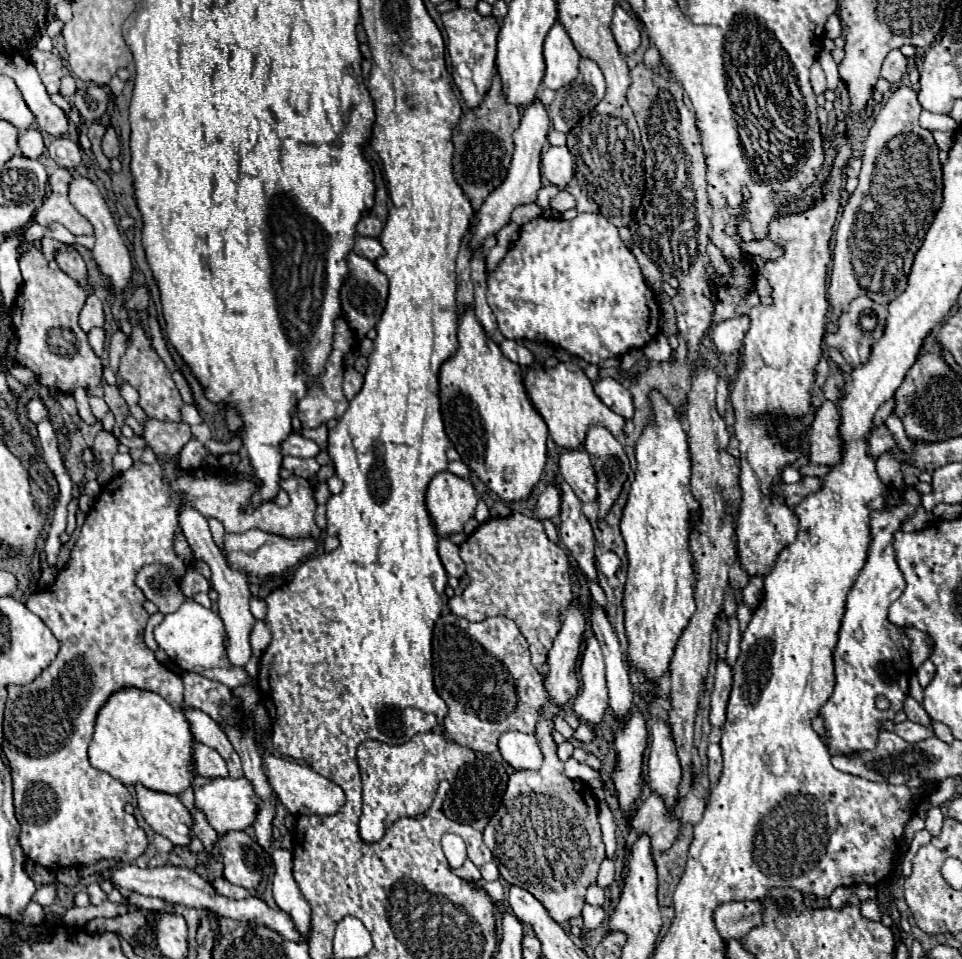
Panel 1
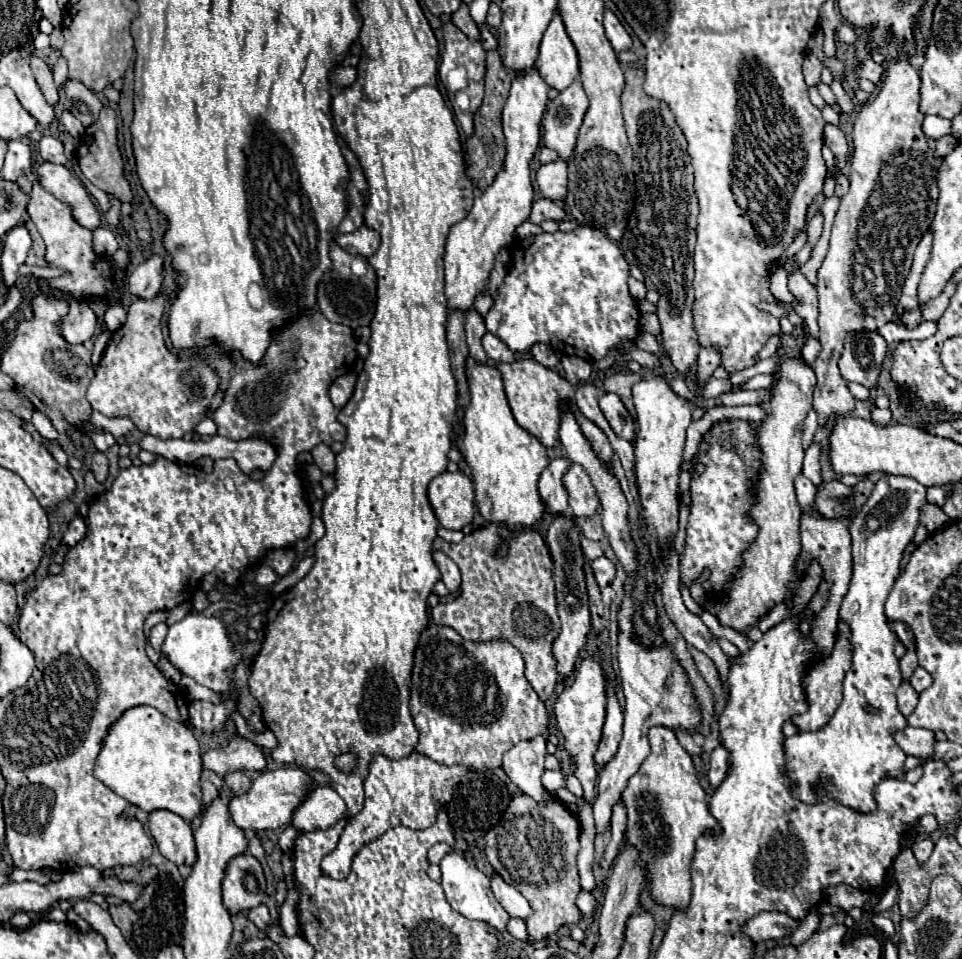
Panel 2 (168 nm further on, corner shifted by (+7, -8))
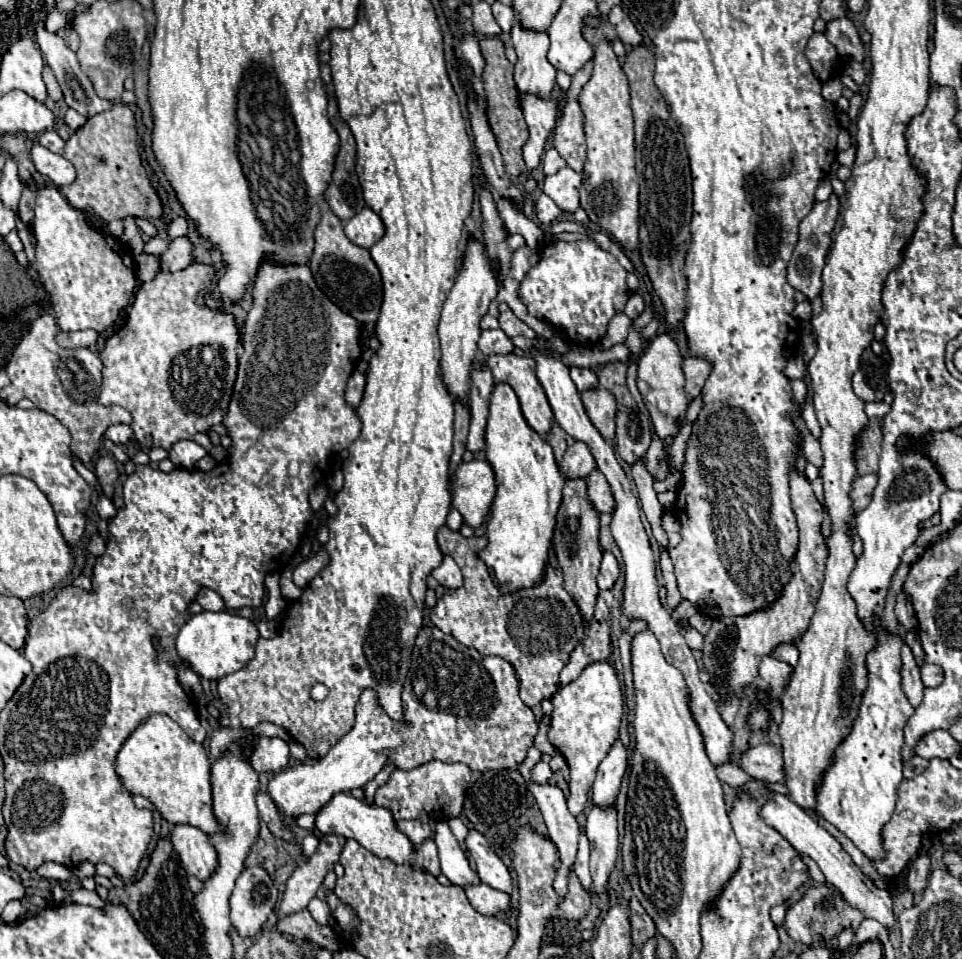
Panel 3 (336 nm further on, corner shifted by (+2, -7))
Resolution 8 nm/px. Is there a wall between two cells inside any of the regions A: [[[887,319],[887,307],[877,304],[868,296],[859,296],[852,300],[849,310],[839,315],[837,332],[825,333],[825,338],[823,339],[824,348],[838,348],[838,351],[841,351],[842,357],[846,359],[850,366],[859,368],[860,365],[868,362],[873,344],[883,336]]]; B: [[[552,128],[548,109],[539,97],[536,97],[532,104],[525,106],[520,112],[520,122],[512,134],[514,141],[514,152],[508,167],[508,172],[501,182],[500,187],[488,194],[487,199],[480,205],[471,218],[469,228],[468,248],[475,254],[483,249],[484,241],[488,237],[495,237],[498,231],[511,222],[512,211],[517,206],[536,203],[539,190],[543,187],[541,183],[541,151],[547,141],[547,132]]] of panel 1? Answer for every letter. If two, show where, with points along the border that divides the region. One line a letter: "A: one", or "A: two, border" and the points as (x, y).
A: one
B: one

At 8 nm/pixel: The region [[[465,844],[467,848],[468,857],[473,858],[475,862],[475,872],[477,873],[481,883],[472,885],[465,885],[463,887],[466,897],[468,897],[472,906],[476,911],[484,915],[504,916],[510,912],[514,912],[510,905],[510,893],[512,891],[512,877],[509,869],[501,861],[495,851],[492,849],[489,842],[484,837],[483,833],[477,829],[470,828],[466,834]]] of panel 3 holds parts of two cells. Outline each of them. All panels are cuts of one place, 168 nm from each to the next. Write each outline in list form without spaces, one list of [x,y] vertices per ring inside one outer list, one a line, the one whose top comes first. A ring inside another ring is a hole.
[[[470,828],[466,834],[465,844],[466,853],[475,862],[475,872],[481,883],[510,894],[513,879],[509,869],[492,849],[484,834]]]
[[[486,883],[465,885],[463,889],[474,909],[484,915],[504,916],[514,912],[510,905],[510,895],[505,891],[493,889]]]

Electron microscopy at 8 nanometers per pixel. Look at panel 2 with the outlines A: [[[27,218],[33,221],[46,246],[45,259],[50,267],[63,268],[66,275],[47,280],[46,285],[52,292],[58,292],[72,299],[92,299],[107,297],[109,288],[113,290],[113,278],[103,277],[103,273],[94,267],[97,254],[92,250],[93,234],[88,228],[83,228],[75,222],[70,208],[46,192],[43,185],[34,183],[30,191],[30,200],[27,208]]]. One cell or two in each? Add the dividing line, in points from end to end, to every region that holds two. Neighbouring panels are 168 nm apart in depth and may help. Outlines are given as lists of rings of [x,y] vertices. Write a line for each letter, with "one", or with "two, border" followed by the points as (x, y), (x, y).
A: one

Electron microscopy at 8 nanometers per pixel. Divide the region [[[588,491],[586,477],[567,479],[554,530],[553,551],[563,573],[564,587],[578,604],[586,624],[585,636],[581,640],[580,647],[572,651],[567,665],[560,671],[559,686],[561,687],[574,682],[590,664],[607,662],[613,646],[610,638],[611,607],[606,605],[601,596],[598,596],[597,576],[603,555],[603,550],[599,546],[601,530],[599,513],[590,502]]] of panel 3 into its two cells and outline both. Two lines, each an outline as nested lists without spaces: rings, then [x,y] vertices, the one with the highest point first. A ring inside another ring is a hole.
[[[586,477],[567,479],[563,499],[556,516],[553,538],[553,551],[562,570],[564,587],[578,604],[585,624],[592,620],[599,595],[597,576],[602,560],[603,550],[599,546],[600,520],[588,496],[589,486]]]
[[[597,596],[594,616],[586,625],[580,647],[572,651],[567,665],[560,671],[559,686],[574,682],[590,664],[607,662],[609,659],[613,646],[610,638],[611,607],[606,604],[601,596]]]

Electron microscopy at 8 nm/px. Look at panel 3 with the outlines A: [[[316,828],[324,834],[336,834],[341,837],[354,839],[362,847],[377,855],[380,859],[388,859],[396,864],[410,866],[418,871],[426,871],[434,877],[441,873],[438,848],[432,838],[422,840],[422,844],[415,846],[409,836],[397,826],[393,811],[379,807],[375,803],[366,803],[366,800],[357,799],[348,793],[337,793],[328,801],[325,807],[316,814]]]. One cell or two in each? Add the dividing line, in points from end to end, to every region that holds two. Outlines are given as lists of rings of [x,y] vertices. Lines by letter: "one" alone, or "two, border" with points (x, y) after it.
A: one

